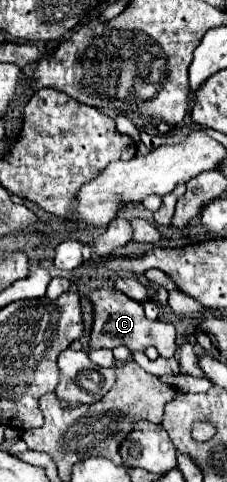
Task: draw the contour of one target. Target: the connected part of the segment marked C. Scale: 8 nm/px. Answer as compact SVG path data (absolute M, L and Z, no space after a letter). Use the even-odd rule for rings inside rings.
M95 289L95 291L91 291L91 303L95 305L95 321L93 321L89 347L113 349L117 345L125 345L127 349L145 351L149 345L153 345L161 357L165 357L165 359L173 357L173 353L177 349L175 325L165 323L165 321L149 321L145 317L143 305L139 301L131 301L127 295L115 291L115 289Z

